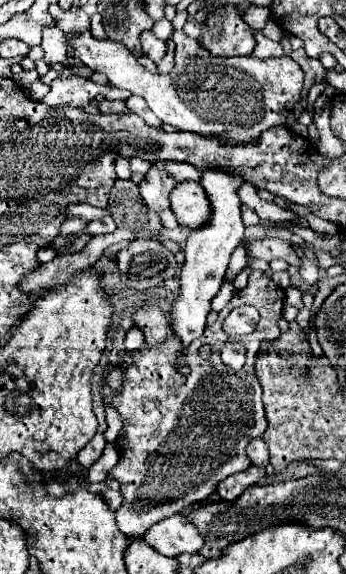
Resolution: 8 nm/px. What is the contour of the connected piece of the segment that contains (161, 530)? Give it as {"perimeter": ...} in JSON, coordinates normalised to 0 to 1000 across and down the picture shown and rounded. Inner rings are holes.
{"perimeter":[[[506,895],[436,916],[436,923],[419,930],[419,944],[436,955],[448,955],[460,965],[494,969],[494,972],[529,962],[564,965],[592,948],[587,930],[569,927],[569,920],[523,895]]]}

